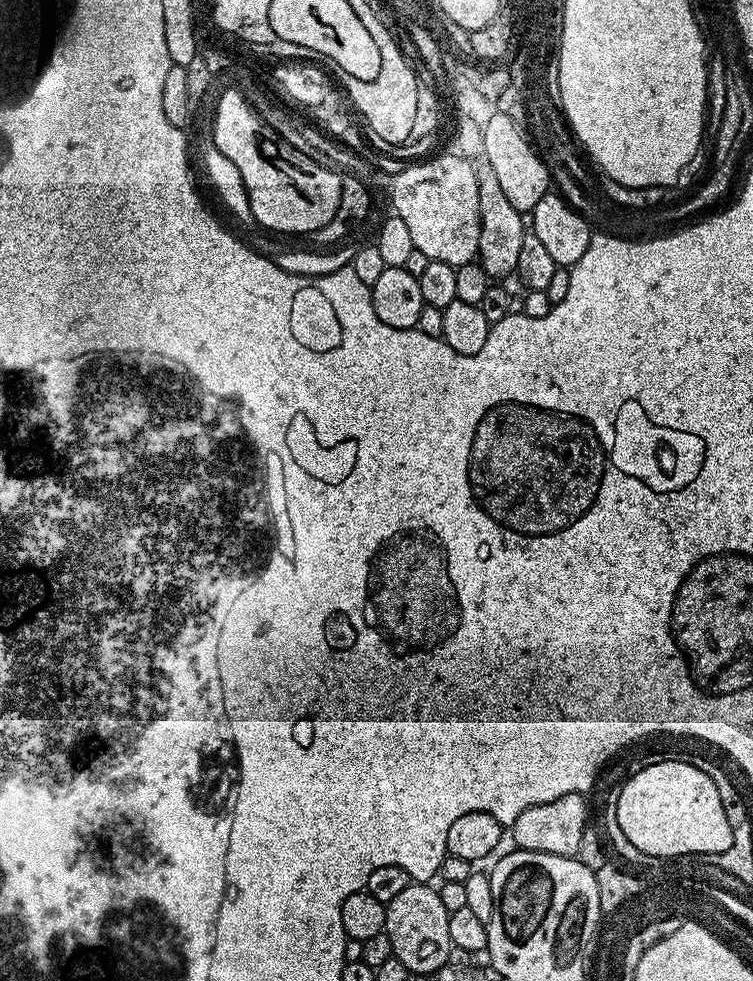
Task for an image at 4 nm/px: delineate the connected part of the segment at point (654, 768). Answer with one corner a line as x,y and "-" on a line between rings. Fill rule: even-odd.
679,758
660,760
657,764
648,764
640,768
620,788
616,796
616,828
624,829
626,835
635,844
640,845
640,852
684,852
687,854
706,854
713,856
722,850
730,850
732,841
732,823
722,810
722,798
718,786
696,766
687,765

